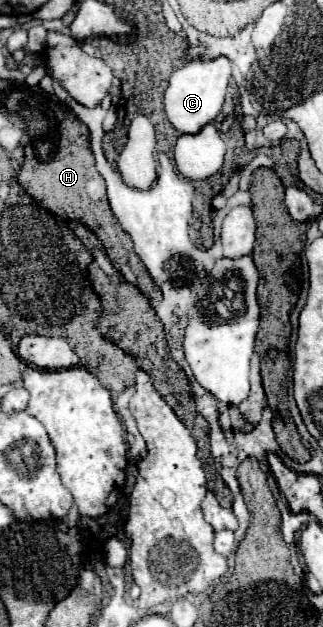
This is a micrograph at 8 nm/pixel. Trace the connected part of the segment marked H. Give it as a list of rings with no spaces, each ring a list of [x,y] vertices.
[[[67,114],[67,116],[69,118],[61,124],[61,144],[59,144],[57,158],[51,162],[41,162],[41,160],[35,160],[33,154],[31,156],[27,154],[23,166],[17,174],[17,180],[23,186],[23,190],[39,206],[45,206],[57,218],[75,220],[75,222],[85,224],[89,230],[93,230],[97,234],[97,238],[101,240],[101,244],[105,246],[105,252],[107,252],[111,264],[125,276],[125,280],[129,284],[135,284],[155,306],[163,298],[161,290],[153,282],[151,274],[145,270],[143,262],[139,260],[139,256],[133,250],[131,238],[117,224],[117,220],[107,204],[105,180],[101,178],[101,174],[95,168],[95,158],[93,158],[93,152],[89,146],[89,130],[85,130],[85,124],[75,114]]]

